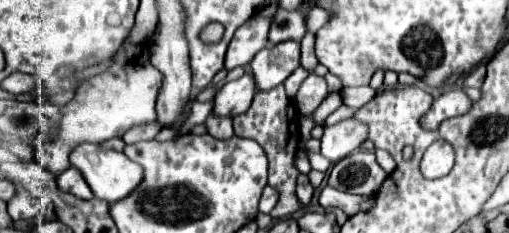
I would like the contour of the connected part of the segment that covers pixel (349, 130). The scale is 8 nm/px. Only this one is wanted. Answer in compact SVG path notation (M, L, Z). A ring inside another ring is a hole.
M348 118L334 126L326 126L320 154L328 158L332 164L336 164L366 140L366 132L366 124L360 124L354 118Z

